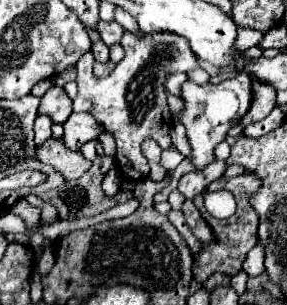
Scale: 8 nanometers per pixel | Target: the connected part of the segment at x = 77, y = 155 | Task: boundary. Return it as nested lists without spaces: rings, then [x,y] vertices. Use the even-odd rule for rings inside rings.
[[[49,137],[43,145],[37,147],[37,157],[41,163],[47,163],[63,173],[65,179],[79,179],[91,167],[91,161],[85,159],[81,151],[69,149],[63,137]]]

